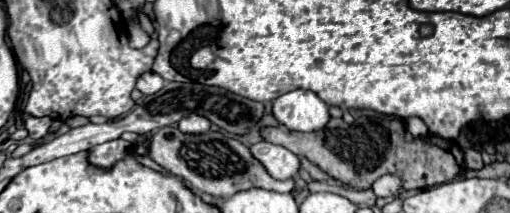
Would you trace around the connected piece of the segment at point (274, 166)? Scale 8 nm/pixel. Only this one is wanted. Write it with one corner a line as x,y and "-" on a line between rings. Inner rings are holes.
260,141
251,145
249,151
273,179
291,179
299,171
299,157
281,145

